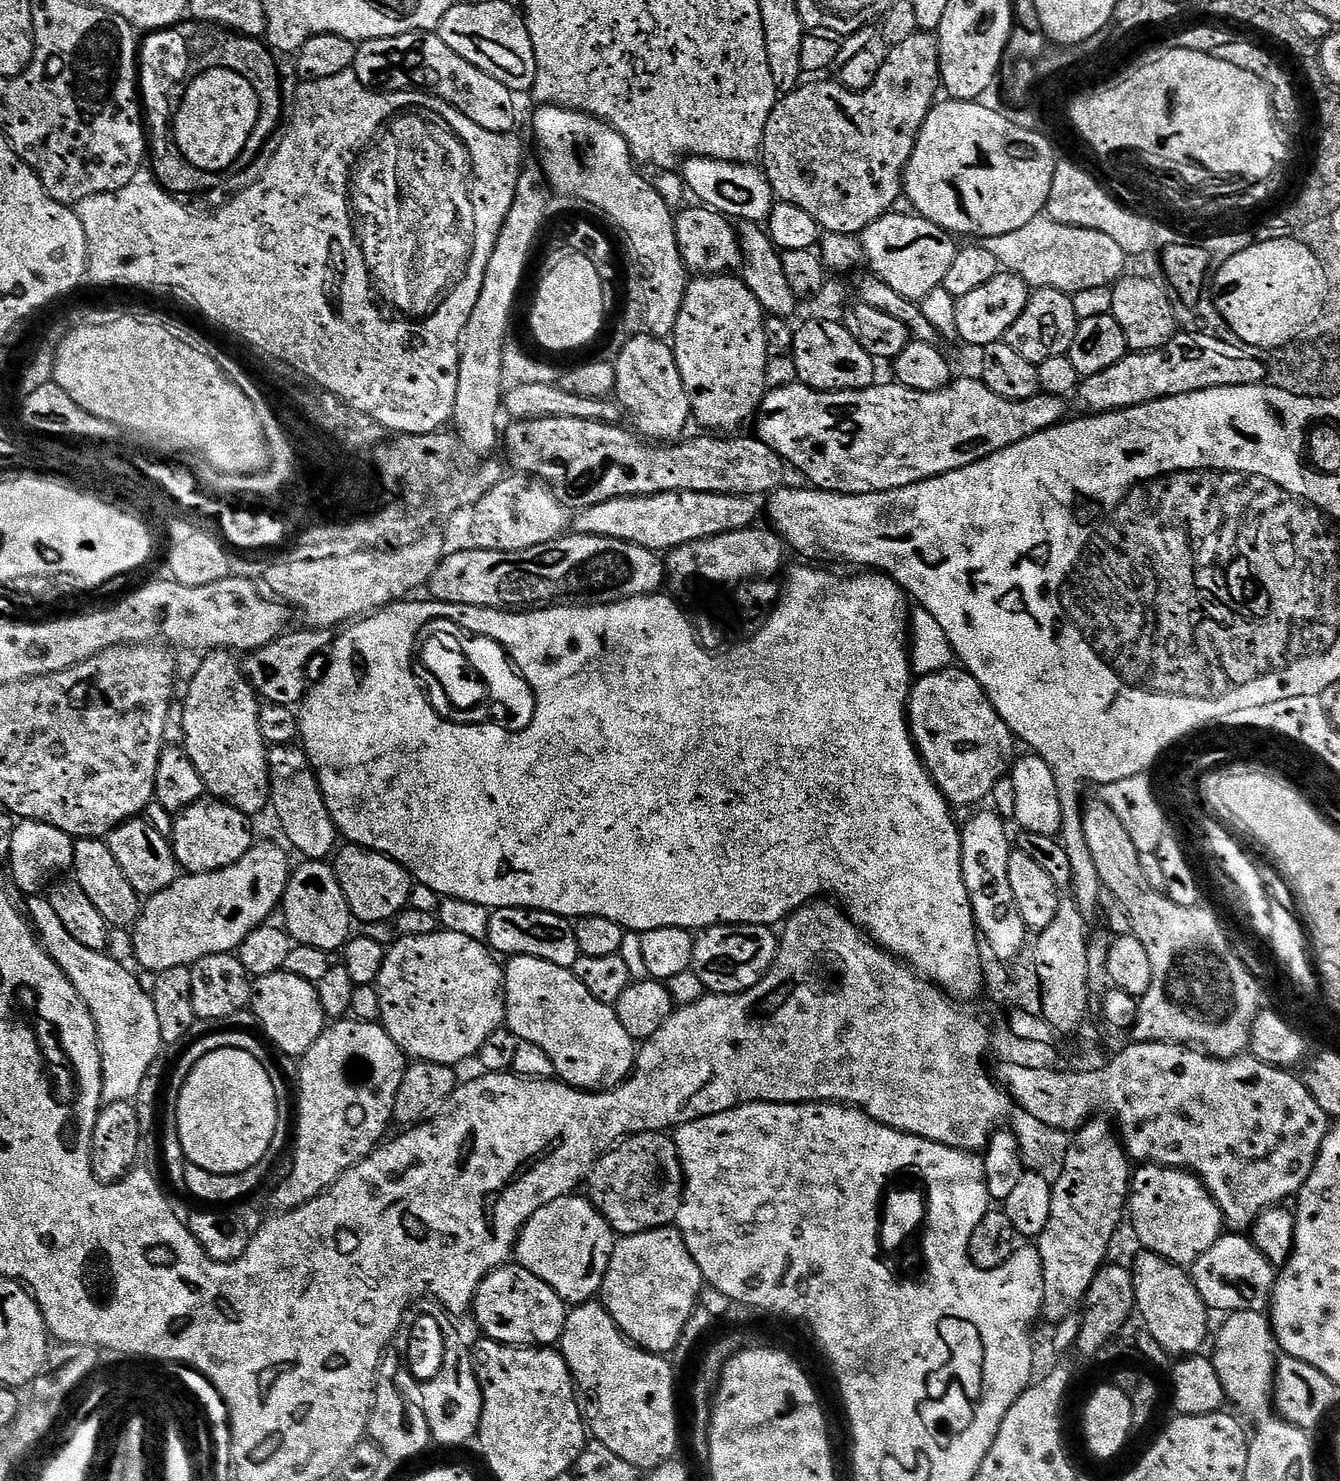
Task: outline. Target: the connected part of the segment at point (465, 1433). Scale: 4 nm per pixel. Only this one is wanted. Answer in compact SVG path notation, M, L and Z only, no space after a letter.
M450 1326L444 1328L444 1334L445 1362L443 1368L435 1379L419 1385L418 1403L423 1413L426 1414L433 1441L438 1446L439 1444L462 1446L479 1435L484 1396L481 1394L471 1347L466 1346Z

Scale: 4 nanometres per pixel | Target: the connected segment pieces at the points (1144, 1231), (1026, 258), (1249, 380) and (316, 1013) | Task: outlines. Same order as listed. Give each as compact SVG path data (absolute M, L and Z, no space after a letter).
M1141 1163L1131 1173L1131 1193L1127 1211L1141 1249L1158 1254L1181 1266L1191 1266L1225 1231L1224 1216L1214 1198L1197 1176L1182 1168Z
M1047 214L1035 216L1026 222L1026 226L1010 230L1010 234L983 237L982 243L990 254L994 254L994 258L998 258L1003 271L1021 276L1032 290L1053 288L1069 294L1092 292L1095 288L1107 289L1115 285L1126 272L1124 251L1114 238L1098 234L1098 230L1054 222Z
M1177 331L1161 348L1149 352L1129 351L1128 355L1114 366L1102 370L1102 374L1085 377L1076 391L1076 399L1092 414L1101 412L1121 412L1123 408L1133 408L1149 404L1162 398L1170 398L1178 394L1190 394L1207 388L1233 388L1247 384L1263 384L1268 379L1266 366L1258 362L1258 358L1249 358L1242 354L1227 339L1219 340L1216 336L1195 336L1192 332Z
M281 970L259 977L254 984L250 1008L256 1011L256 1020L264 1027L265 1034L286 1055L302 1058L324 1032L326 1017L316 993L316 984L296 972L288 971Z

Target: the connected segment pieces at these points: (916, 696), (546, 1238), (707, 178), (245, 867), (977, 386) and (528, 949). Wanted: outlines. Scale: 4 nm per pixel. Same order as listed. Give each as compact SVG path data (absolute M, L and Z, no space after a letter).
M951 666L929 676L921 676L913 683L912 690L908 693L908 729L912 732L912 740L920 751L920 758L927 766L932 781L948 799L949 805L976 804L995 790L996 783L1003 776L1005 779L1009 775L1010 765L1014 760L1012 732L994 710L979 682L964 671L963 667Z
M569 1194L542 1206L526 1221L516 1240L514 1260L521 1268L530 1270L530 1274L546 1282L546 1286L554 1289L560 1299L569 1305L586 1304L600 1291L617 1239L617 1233L613 1232L606 1217L596 1209L591 1200L580 1194Z
M705 156L685 159L684 180L705 208L712 208L736 222L764 222L772 212L774 197L768 176L755 163L735 164Z
M260 842L253 843L252 849L238 858L238 862L222 870L181 875L170 886L166 886L166 890L143 901L140 916L130 932L137 962L151 974L159 974L166 970L189 967L214 954L235 953L251 932L273 919L272 911L281 907L289 875L287 854L276 844Z
M956 378L942 390L934 390L933 392L910 390L909 388L903 388L902 385L895 382L889 382L889 384L877 382L871 388L850 390L849 392L819 392L817 388L808 388L805 384L799 382L784 384L781 388L775 388L773 387L765 392L764 401L760 404L760 411L754 417L754 425L756 424L756 429L754 429L755 435L762 442L766 442L766 446L770 446L770 450L777 452L791 467L793 464L808 479L805 481L811 487L819 488L821 492L841 492L847 496L898 490L902 486L910 486L935 476L941 476L947 472L953 472L959 468L965 468L982 458L986 458L990 454L994 454L998 450L1002 450L1006 446L1014 446L1042 430L1053 428L1053 426L1061 423L1069 415L1068 408L1064 405L1067 404L1065 397L1037 394L1034 398L1026 398L1025 400L1007 400L998 394L994 394L994 390L990 390L984 385L983 380L979 378L973 378L973 380L960 380L960 378Z
M537 908L495 909L489 918L486 940L493 953L504 958L514 956L542 958L546 962L554 962L554 966L563 968L573 968L581 958L573 921L567 916L550 914Z

